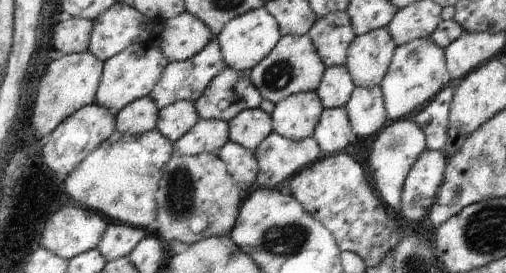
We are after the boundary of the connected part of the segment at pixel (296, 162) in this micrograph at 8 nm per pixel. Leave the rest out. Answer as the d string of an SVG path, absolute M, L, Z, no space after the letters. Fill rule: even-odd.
M274 132L253 153L258 162L257 183L270 189L326 157L313 137L294 141Z

